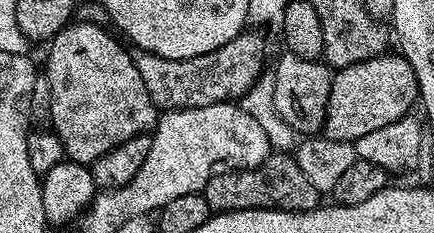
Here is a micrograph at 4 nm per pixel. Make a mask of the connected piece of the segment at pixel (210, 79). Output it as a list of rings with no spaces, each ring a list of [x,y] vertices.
[[[241,33],[214,53],[189,59],[158,57],[134,46],[129,46],[128,52],[146,84],[146,93],[150,93],[152,104],[161,112],[181,111],[187,107],[240,101],[256,86],[264,67],[264,43],[258,36],[248,34]]]

